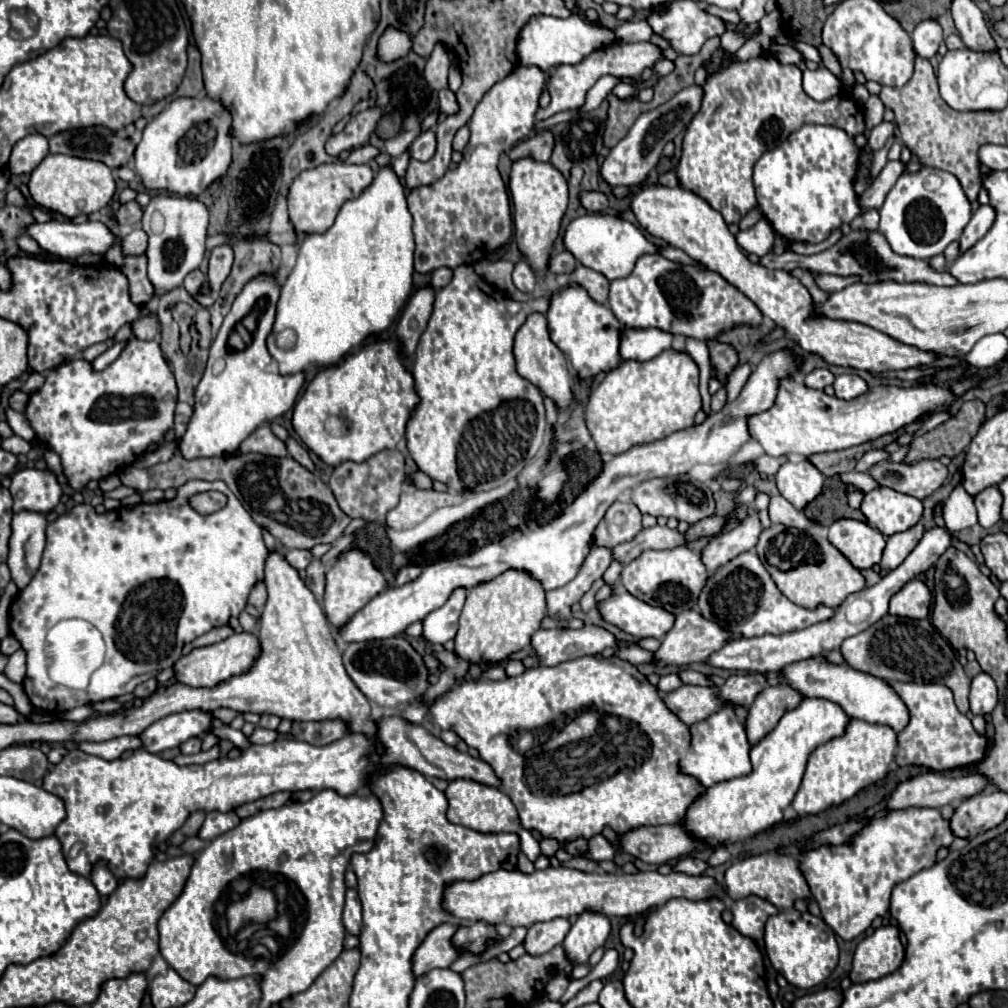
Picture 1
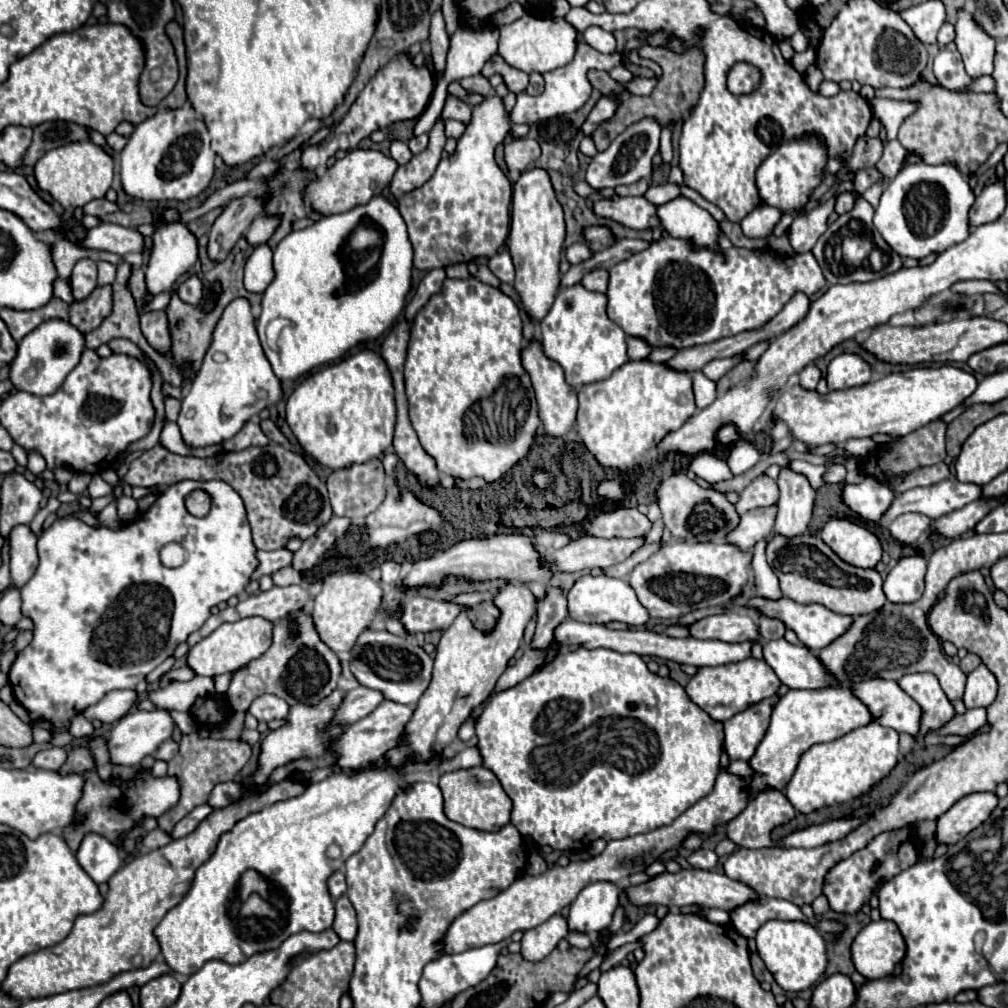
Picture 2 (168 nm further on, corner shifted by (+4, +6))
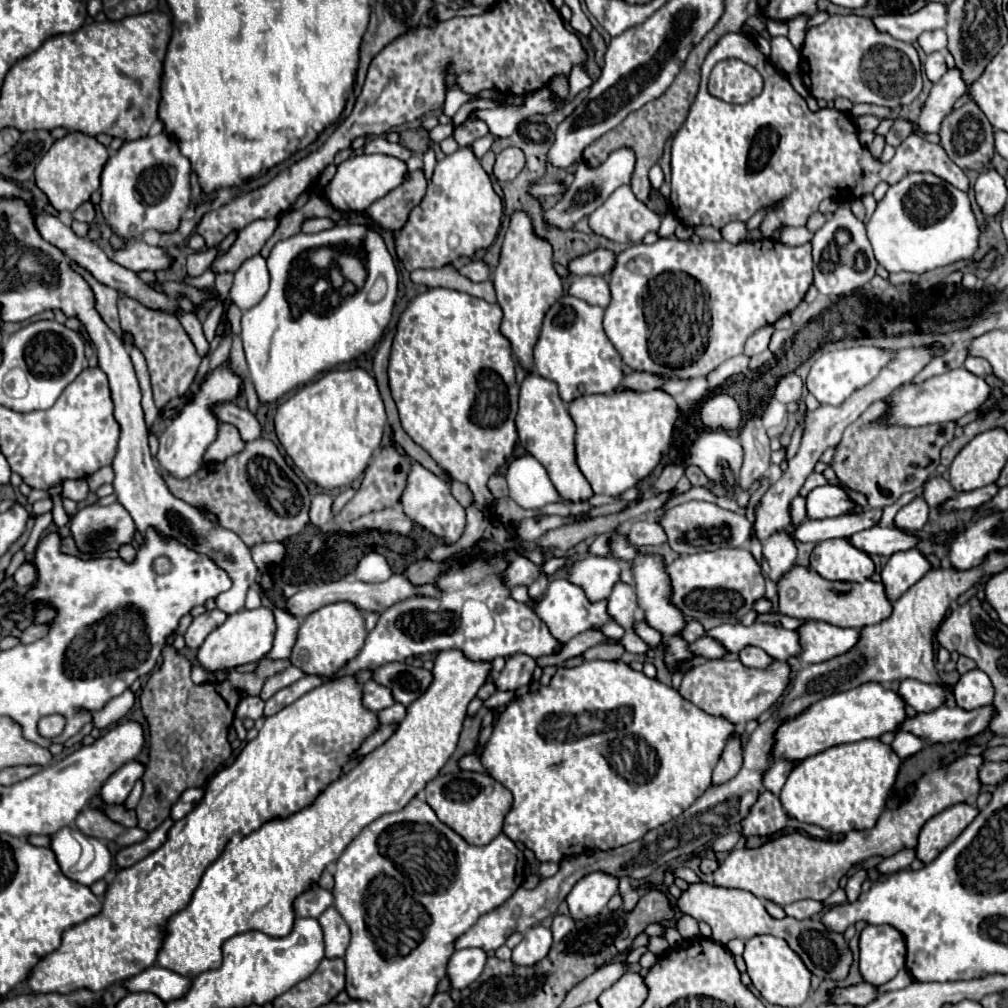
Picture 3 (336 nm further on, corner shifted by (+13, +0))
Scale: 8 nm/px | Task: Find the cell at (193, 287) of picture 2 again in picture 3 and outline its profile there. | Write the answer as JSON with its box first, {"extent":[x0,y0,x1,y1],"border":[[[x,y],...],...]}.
{"extent":[179,310,209,358],"border":[[[181,310],[179,322],[181,322],[181,326],[185,328],[185,332],[189,334],[189,338],[193,340],[193,344],[195,344],[195,348],[197,348],[197,354],[199,354],[201,358],[205,358],[205,356],[209,354],[209,342],[207,342],[205,334],[203,334],[203,328],[201,328],[201,322],[197,320],[197,316]]]}

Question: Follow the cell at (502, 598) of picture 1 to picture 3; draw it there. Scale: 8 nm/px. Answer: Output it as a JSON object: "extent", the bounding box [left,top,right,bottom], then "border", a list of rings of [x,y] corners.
{"extent":[157,650,491,978],"border":[[[445,650],[437,654],[433,668],[433,682],[429,690],[417,698],[417,702],[407,706],[405,720],[399,722],[397,732],[381,744],[377,750],[367,754],[353,770],[343,774],[337,782],[333,782],[327,790],[319,794],[313,806],[285,818],[265,822],[259,830],[245,836],[241,842],[229,842],[225,852],[205,870],[201,884],[197,886],[191,906],[175,914],[167,922],[167,936],[163,940],[163,948],[157,956],[157,964],[161,968],[173,970],[181,976],[195,978],[205,970],[217,968],[221,964],[221,944],[235,934],[243,934],[249,930],[261,930],[269,936],[285,936],[289,934],[289,926],[293,926],[293,900],[295,896],[307,892],[313,882],[319,880],[321,872],[329,862],[335,862],[345,846],[373,820],[383,814],[397,812],[415,798],[427,782],[431,782],[439,770],[445,766],[449,756],[455,752],[459,732],[463,720],[467,716],[467,704],[475,698],[477,690],[485,684],[487,674],[491,672],[489,662],[469,662],[459,650]]]}

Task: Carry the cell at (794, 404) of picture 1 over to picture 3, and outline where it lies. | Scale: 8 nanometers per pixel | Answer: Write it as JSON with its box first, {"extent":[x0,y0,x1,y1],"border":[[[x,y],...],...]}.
{"extent":[887,366,991,426],"border":[[[963,366],[957,370],[949,370],[941,376],[933,376],[919,384],[905,384],[901,386],[899,394],[889,396],[887,402],[891,404],[891,424],[899,426],[925,426],[925,424],[941,424],[941,422],[957,422],[965,414],[979,410],[991,396],[991,386],[985,378],[971,374]]]}

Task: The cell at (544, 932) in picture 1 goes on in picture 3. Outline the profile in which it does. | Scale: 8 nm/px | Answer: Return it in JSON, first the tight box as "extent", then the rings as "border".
{"extent":[511,926,551,966],"border":[[[533,926],[525,932],[517,948],[513,948],[511,960],[519,966],[533,966],[543,960],[551,948],[551,930],[545,926]]]}

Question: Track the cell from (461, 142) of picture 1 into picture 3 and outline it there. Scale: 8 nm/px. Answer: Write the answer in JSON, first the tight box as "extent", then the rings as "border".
{"extent":[429,124,453,142],"border":[[[437,124],[433,130],[429,130],[429,136],[431,136],[433,142],[441,142],[441,140],[445,140],[447,136],[451,136],[451,132],[453,132],[453,126],[451,126],[451,124],[447,124],[447,126]]]}

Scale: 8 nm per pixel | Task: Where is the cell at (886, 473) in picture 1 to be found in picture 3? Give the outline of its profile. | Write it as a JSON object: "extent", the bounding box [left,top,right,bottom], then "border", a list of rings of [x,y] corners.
{"extent":[923,476,955,508],"border":[[[935,476],[931,482],[927,482],[923,494],[925,494],[925,500],[929,502],[931,508],[943,506],[947,500],[955,498],[953,486],[945,478],[941,478],[941,476]]]}

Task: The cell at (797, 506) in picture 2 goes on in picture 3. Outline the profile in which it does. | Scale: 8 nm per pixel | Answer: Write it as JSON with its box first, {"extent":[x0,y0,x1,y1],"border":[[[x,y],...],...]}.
{"extent":[761,532,797,584],"border":[[[785,532],[773,534],[773,538],[767,538],[763,542],[761,568],[765,576],[775,584],[793,568],[795,558],[797,558],[795,542],[789,542],[789,538],[785,538]]]}

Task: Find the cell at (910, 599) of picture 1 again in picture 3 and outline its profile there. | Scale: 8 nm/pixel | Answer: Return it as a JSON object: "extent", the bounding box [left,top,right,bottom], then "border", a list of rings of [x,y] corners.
{"extent":[881,548,933,600],"border":[[[917,548],[895,552],[881,572],[881,578],[883,578],[883,584],[885,584],[885,592],[889,594],[889,600],[901,598],[931,568],[933,568],[931,562]]]}

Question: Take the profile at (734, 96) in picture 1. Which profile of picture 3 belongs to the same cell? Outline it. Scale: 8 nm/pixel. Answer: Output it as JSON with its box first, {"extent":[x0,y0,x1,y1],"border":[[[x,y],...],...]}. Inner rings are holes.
{"extent":[671,34,969,238],"border":[[[725,34],[717,46],[707,54],[703,66],[701,66],[701,88],[699,94],[689,110],[689,116],[685,124],[679,128],[679,132],[673,136],[671,146],[671,212],[685,224],[685,226],[701,226],[711,224],[715,228],[725,226],[727,222],[739,220],[747,222],[755,212],[761,208],[771,208],[759,230],[763,238],[773,238],[777,230],[783,226],[805,226],[807,218],[817,212],[817,206],[825,198],[837,198],[839,202],[863,198],[867,194],[873,194],[875,186],[879,182],[887,182],[889,186],[897,184],[905,174],[913,172],[929,172],[945,182],[953,184],[955,188],[967,192],[969,190],[969,178],[965,172],[947,156],[941,144],[931,144],[919,134],[907,136],[899,146],[891,162],[881,162],[871,156],[871,152],[861,146],[857,140],[857,128],[853,126],[853,120],[835,110],[835,108],[821,108],[819,112],[811,112],[807,108],[807,102],[793,90],[787,76],[781,74],[773,62],[759,52],[753,40],[749,40],[743,34]],[[725,58],[739,58],[747,62],[749,66],[756,68],[765,80],[763,92],[753,98],[747,104],[727,104],[707,92],[707,80],[711,68]]]}

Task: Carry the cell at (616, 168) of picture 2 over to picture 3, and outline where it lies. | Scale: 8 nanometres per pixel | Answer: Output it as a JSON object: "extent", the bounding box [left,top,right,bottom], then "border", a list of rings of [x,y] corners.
{"extent":[543,148,635,230],"border":[[[621,148],[621,150],[615,150],[613,154],[609,154],[609,158],[599,168],[585,166],[585,162],[579,164],[577,172],[575,172],[575,180],[569,186],[569,190],[563,194],[563,198],[553,208],[543,212],[545,224],[549,228],[557,228],[557,230],[573,228],[583,216],[589,216],[591,212],[595,212],[595,208],[599,208],[617,186],[623,186],[629,182],[631,174],[633,174],[633,166],[635,166],[635,154],[627,148]]]}

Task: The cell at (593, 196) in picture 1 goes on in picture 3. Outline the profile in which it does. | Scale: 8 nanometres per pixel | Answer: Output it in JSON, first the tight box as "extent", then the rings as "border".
{"extent":[589,186,661,242],"border":[[[619,186],[603,206],[599,206],[591,216],[589,216],[589,228],[605,236],[613,242],[641,242],[647,232],[657,232],[661,224],[661,216],[653,210],[649,210],[643,202],[639,202],[629,186]]]}

